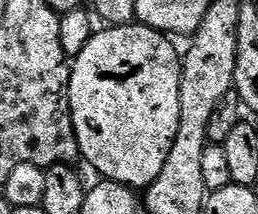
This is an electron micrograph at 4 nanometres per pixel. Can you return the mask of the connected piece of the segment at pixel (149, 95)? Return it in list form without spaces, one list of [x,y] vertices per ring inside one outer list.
[[[133,21],[123,26],[105,26],[97,30],[90,40],[85,44],[81,52],[76,55],[71,64],[72,81],[68,96],[72,106],[72,124],[76,130],[76,140],[80,146],[79,154],[84,155],[84,159],[96,171],[101,171],[105,180],[114,183],[123,183],[125,187],[133,189],[147,189],[151,187],[159,174],[162,173],[163,166],[166,165],[167,157],[171,153],[175,141],[181,138],[179,133],[180,114],[180,79],[181,79],[181,56],[172,48],[173,40],[163,31],[156,31],[153,27],[145,27],[139,22]]]

